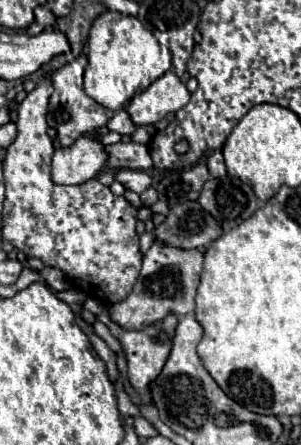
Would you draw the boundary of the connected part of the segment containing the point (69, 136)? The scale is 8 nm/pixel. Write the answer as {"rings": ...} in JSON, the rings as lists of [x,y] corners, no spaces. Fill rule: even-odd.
{"rings":[[[72,61],[72,63],[66,63],[62,69],[54,71],[52,73],[52,87],[54,87],[54,93],[50,97],[50,111],[48,111],[48,125],[54,127],[58,131],[58,137],[60,137],[60,143],[64,147],[70,147],[80,135],[84,135],[86,131],[92,131],[96,133],[98,127],[104,127],[114,111],[102,107],[100,103],[96,103],[94,99],[90,99],[86,93],[84,93],[84,87],[82,87],[82,65],[78,61]]]}

